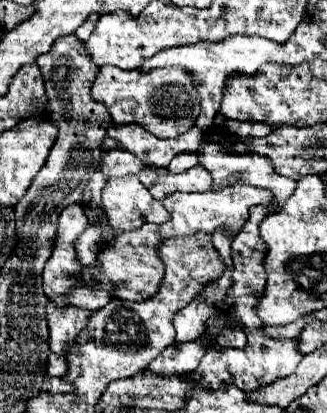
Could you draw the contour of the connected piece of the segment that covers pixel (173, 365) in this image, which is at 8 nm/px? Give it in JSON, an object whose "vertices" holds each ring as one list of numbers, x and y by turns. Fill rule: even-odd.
{"vertices":[[174,342,154,362,150,362,146,372,158,374,158,376,194,372,198,368,204,352,206,352,206,348,202,342,184,342,184,344]]}

